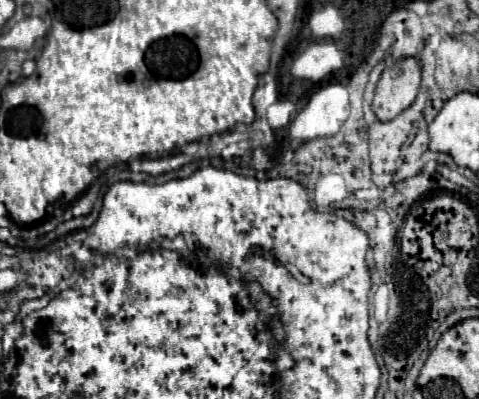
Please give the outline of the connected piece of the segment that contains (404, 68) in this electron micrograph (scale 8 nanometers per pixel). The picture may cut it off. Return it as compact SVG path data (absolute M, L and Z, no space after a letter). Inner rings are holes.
M416 57L392 61L380 75L372 109L380 121L390 121L412 105L420 87L422 67Z

